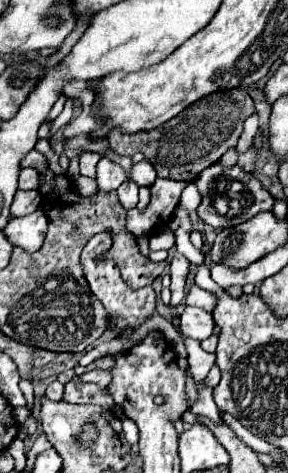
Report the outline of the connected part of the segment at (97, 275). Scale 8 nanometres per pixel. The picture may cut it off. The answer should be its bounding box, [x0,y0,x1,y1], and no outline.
[82,232,156,336]

